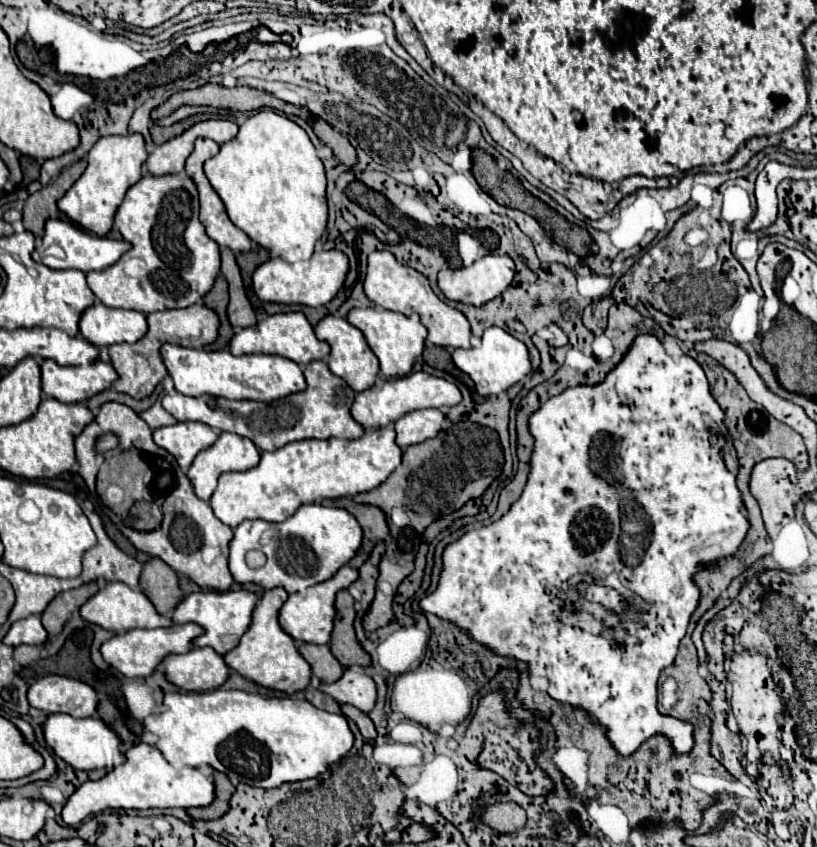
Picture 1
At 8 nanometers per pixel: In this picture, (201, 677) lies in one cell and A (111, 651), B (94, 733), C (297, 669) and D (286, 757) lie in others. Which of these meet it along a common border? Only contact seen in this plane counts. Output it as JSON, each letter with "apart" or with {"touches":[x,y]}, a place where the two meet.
{"A":{"touches":[176,653]},"B":"apart","C":{"touches":[226,663]},"D":{"touches":[199,691]}}

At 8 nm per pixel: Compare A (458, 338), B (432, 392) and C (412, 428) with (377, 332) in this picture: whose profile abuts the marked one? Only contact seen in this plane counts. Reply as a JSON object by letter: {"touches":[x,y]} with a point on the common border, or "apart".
{"A":{"touches":[406,316]},"B":{"touches":[396,377]},"C":"apart"}

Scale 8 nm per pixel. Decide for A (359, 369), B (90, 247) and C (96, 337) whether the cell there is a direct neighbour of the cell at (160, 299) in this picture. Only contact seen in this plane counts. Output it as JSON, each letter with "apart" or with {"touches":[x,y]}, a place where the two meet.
{"A":"apart","B":{"touches":[117,261]},"C":{"touches":[121,308]}}

